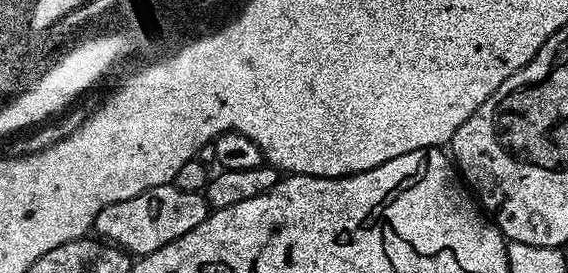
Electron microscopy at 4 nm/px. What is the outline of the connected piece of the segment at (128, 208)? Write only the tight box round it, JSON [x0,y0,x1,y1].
[96,183,212,257]

